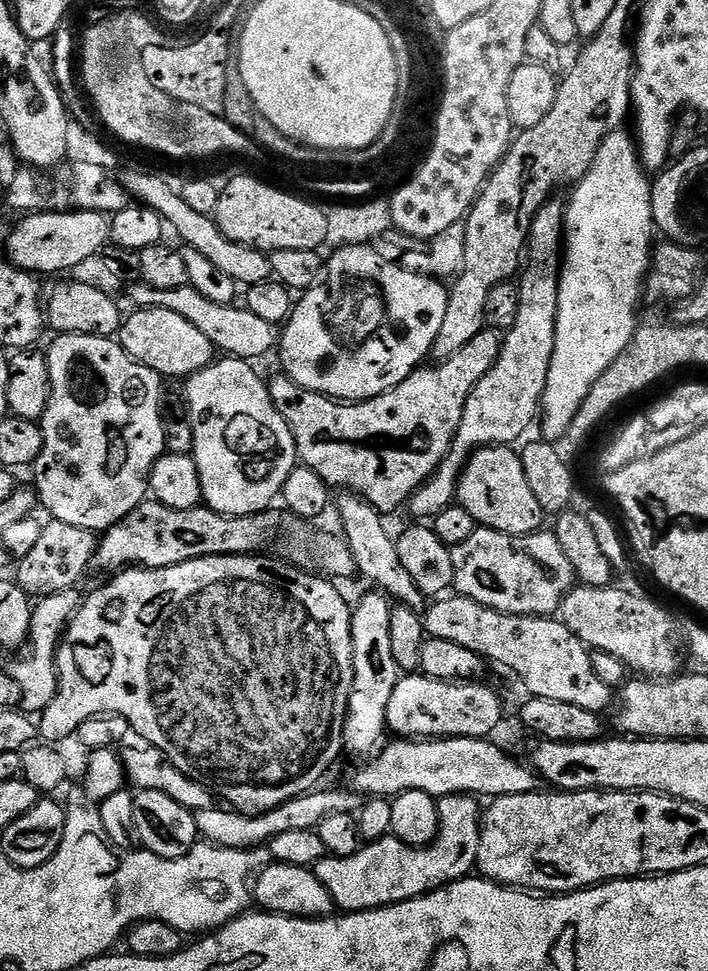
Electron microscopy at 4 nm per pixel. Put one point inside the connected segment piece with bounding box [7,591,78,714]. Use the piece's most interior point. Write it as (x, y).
(38, 680)

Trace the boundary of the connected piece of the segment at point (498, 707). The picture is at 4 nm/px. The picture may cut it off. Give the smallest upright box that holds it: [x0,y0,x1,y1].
[386,674,504,740]

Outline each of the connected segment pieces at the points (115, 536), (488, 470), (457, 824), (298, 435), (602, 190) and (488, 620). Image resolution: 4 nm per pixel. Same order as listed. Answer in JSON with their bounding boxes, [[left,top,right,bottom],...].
[[94,502,357,577],[456,446,546,536],[314,796,482,912],[267,330,502,514],[542,130,654,442],[423,594,613,714]]

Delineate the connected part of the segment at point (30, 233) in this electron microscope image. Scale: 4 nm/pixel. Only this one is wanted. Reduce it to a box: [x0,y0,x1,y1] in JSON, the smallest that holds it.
[6,210,110,272]

